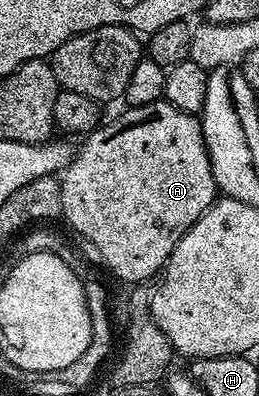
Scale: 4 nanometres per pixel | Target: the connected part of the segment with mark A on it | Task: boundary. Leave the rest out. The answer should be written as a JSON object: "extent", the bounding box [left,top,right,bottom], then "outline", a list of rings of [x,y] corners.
{"extent":[59,99,217,286],"outline":[[[164,99],[149,106],[124,109],[116,120],[100,123],[95,131],[86,133],[84,144],[63,169],[59,185],[62,219],[99,251],[100,258],[117,279],[128,280],[128,285],[134,286],[162,273],[177,242],[181,242],[193,222],[215,203],[217,189],[198,115],[177,110],[177,106]]]}

